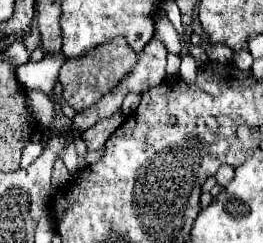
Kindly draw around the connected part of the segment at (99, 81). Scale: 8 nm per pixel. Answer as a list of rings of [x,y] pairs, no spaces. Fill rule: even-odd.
[[[116,37],[112,43],[104,43],[92,51],[88,51],[86,55],[82,55],[78,59],[66,59],[60,69],[60,83],[64,87],[62,99],[74,111],[80,113],[80,111],[88,109],[90,105],[94,105],[102,95],[112,91],[124,79],[124,75],[130,71],[130,67],[134,63],[136,63],[136,53],[120,37]]]

